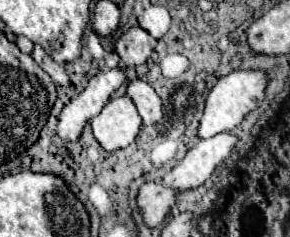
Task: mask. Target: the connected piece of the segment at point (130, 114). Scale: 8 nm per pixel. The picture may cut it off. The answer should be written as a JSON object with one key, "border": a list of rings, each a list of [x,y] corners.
{"border":[[[127,97],[111,99],[103,111],[91,119],[95,139],[105,151],[117,151],[131,145],[139,133],[141,119]]]}

